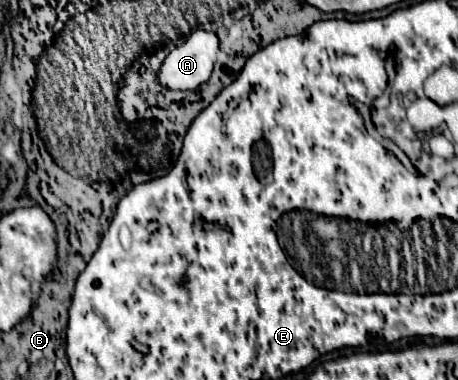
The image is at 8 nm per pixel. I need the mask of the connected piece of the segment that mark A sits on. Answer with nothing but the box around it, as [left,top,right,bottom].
[157,29,219,91]

